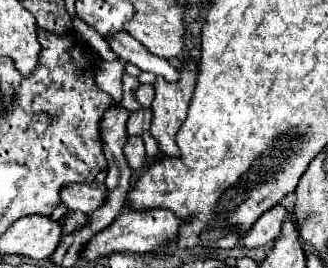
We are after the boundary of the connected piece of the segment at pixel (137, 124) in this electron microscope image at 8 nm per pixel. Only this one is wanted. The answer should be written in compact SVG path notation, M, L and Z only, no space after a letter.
M139 109L139 111L133 111L129 121L127 121L127 133L129 135L143 135L149 125L151 125L151 109Z

